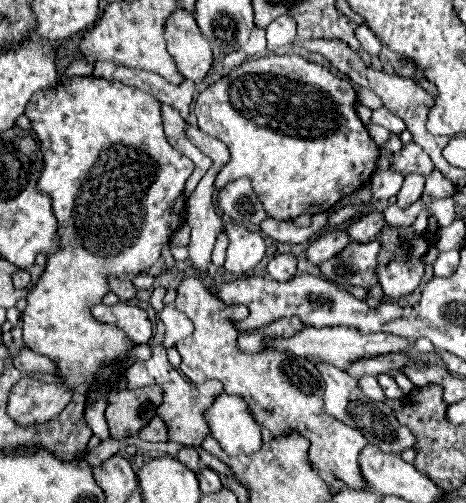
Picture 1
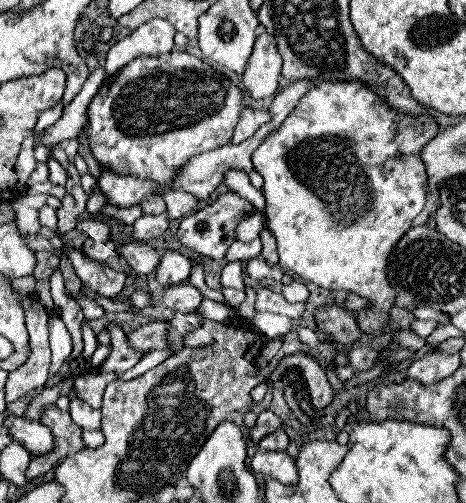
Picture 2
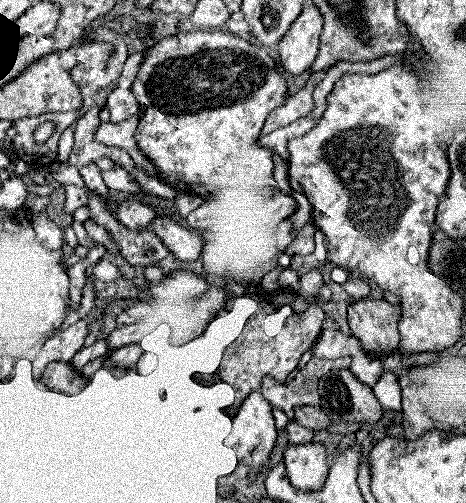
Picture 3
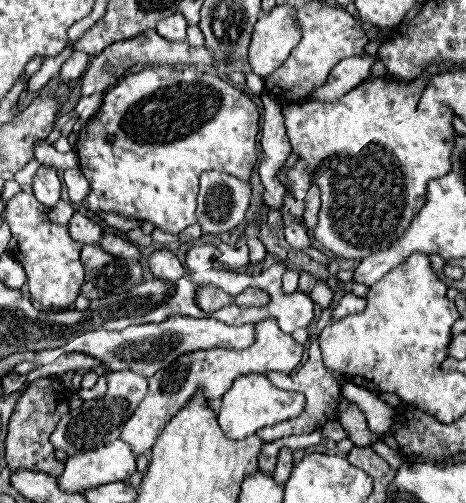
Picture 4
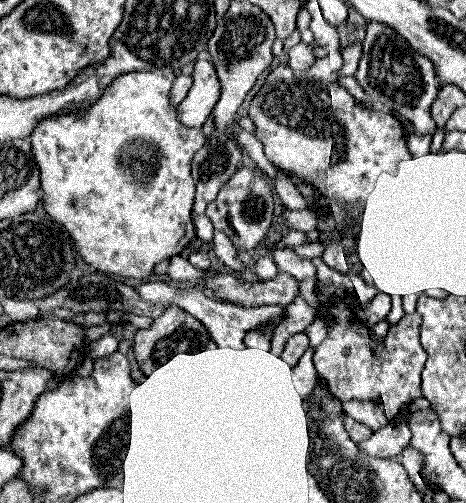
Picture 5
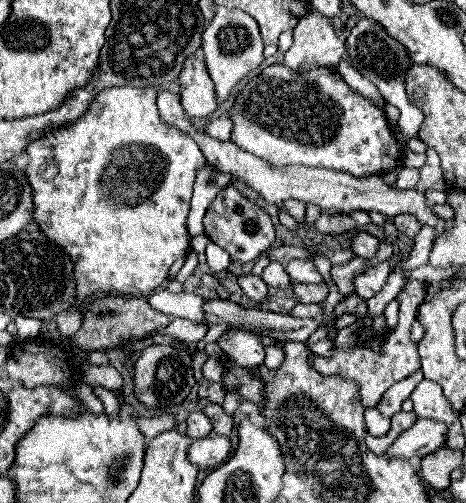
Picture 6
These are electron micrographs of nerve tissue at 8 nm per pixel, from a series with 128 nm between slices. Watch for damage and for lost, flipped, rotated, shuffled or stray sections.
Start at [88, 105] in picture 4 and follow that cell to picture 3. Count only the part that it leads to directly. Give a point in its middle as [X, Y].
[122, 105]

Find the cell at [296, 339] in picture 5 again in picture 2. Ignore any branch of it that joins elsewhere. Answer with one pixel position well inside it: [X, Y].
[154, 425]

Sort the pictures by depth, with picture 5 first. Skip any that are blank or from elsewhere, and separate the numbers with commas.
5, 6, 2, 3, 1, 4

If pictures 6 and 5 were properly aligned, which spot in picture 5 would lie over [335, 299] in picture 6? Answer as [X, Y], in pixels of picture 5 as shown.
[335, 294]

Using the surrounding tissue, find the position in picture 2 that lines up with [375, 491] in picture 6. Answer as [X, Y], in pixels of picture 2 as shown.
[97, 497]

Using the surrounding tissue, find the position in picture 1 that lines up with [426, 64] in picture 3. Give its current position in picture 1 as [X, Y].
[67, 77]

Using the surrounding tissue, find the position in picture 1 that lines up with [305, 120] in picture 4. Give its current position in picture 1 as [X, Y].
[149, 113]

